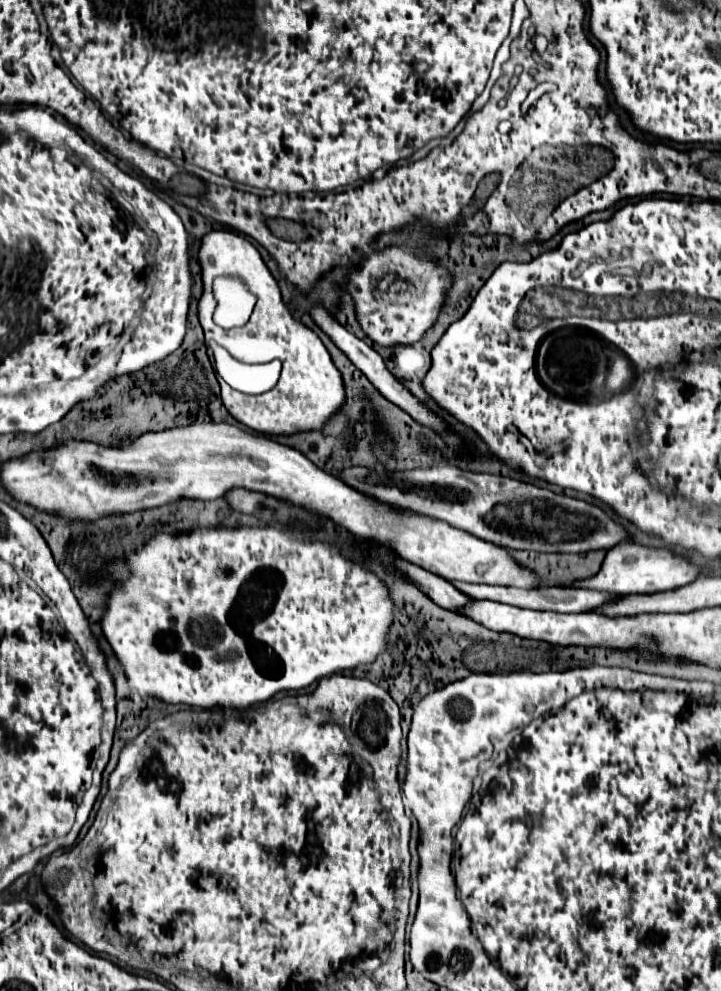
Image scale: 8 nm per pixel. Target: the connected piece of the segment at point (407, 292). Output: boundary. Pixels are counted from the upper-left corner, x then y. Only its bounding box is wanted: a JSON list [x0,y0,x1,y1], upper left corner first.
[347,246,451,344]

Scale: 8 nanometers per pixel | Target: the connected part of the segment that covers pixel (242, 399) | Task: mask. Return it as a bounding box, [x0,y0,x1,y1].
[197,230,345,436]

